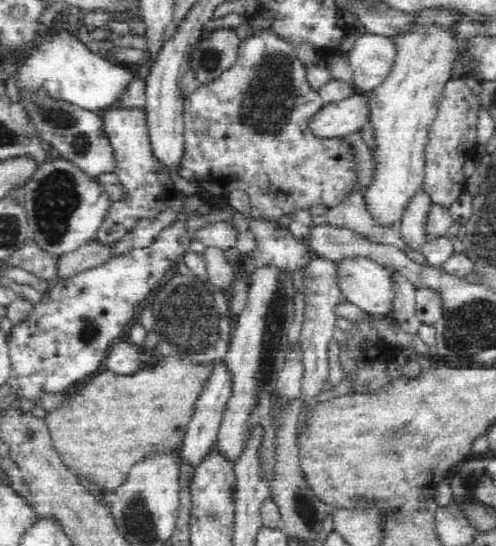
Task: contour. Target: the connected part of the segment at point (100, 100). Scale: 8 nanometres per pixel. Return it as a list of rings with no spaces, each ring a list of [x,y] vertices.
[[[42,29],[42,33],[41,37],[44,38],[41,39],[40,46],[33,48],[31,56],[29,56],[26,64],[19,71],[19,84],[21,82],[27,82],[27,84],[45,84],[45,87],[49,88],[51,94],[63,97],[65,100],[83,107],[83,109],[99,114],[102,111],[106,111],[106,109],[111,109],[119,101],[119,98],[123,95],[123,91],[135,81],[135,77],[137,76],[135,68],[126,68],[109,63],[106,59],[91,53],[81,41],[77,39],[71,41],[73,35],[63,35],[63,33],[67,32],[60,31],[56,37],[51,39],[47,38],[49,37],[47,30]]]

